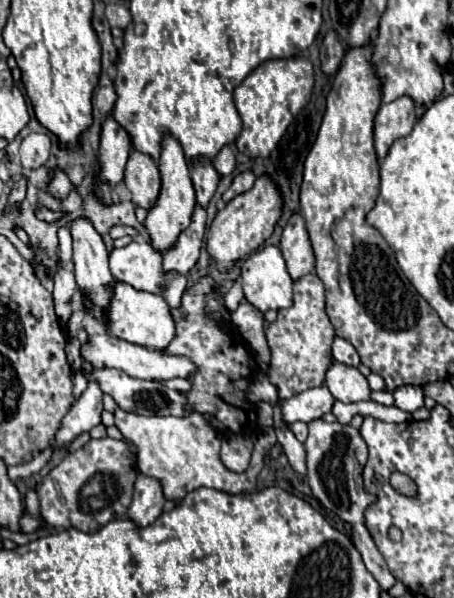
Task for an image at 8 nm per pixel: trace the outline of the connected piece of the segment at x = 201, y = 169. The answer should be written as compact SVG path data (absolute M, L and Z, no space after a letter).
M197 159L191 163L191 179L195 185L197 193L197 203L201 207L207 207L209 199L213 197L217 183L219 183L219 173L215 171L213 163L209 159Z

